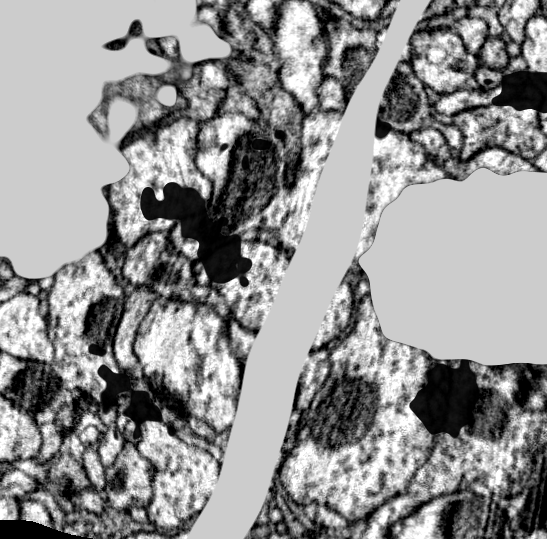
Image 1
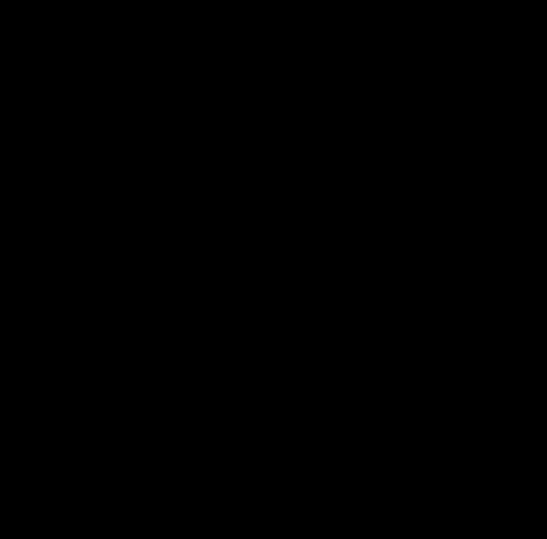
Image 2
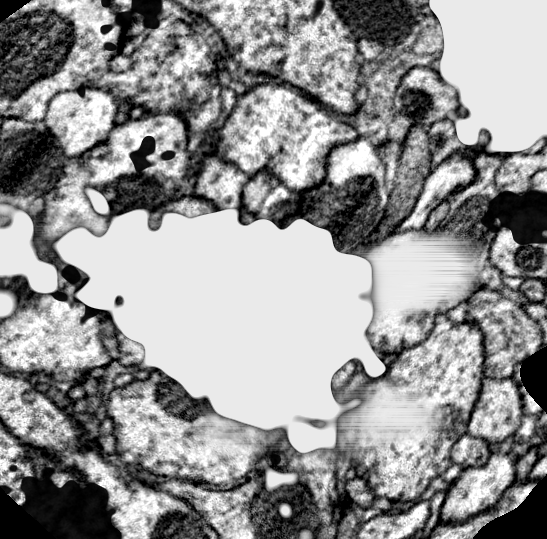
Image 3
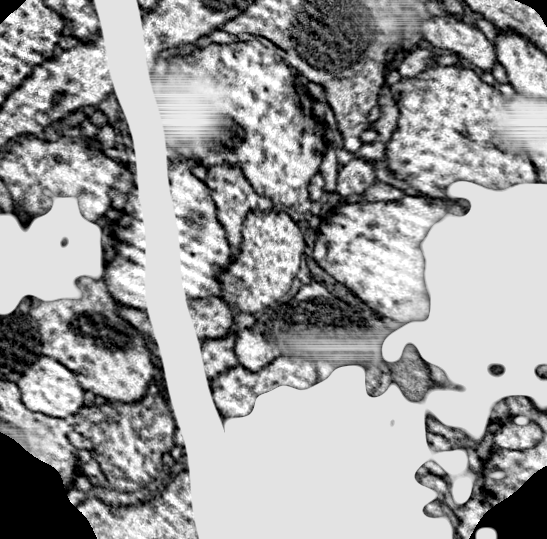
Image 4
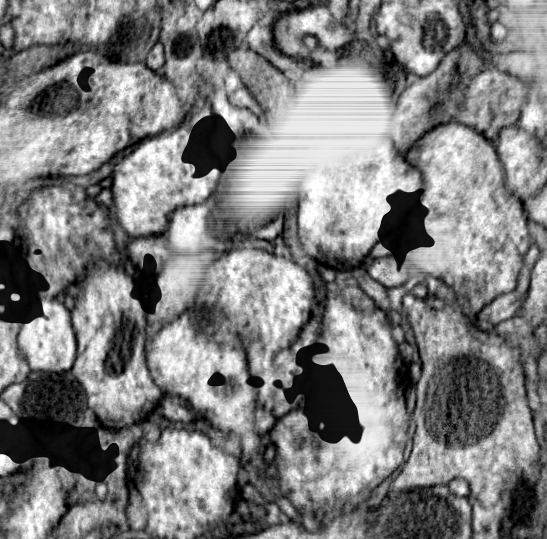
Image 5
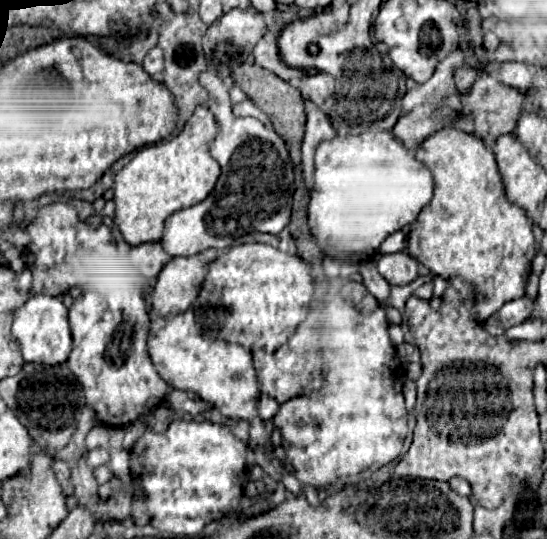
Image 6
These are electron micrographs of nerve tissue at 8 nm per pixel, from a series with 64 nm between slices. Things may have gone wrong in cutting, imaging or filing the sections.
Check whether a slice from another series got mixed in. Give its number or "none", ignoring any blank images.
none

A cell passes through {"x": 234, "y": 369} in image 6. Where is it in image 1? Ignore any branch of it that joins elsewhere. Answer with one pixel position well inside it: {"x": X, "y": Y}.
{"x": 179, "y": 351}

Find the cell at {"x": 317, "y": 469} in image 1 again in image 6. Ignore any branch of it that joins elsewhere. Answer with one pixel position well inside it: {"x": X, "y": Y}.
{"x": 361, "y": 408}

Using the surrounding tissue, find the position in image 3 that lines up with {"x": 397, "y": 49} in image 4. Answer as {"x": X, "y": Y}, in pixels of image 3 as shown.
{"x": 346, "y": 509}

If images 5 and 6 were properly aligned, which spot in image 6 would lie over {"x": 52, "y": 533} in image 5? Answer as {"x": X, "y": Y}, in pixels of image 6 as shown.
{"x": 52, "y": 537}

